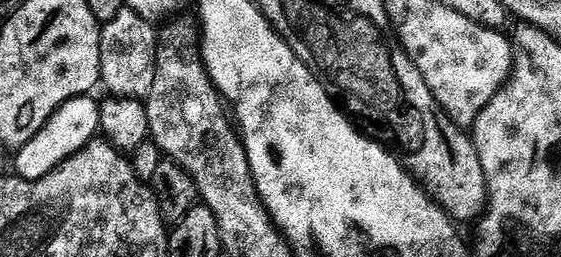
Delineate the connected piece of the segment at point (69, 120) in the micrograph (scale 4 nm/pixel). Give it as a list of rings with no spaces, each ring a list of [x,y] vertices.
[[[93,96],[73,98],[67,104],[63,104],[51,116],[45,127],[37,133],[35,140],[27,140],[27,144],[23,144],[16,151],[16,177],[34,182],[50,174],[56,166],[64,164],[72,154],[77,154],[98,137],[103,126],[102,115],[102,107],[99,102],[97,106]]]

